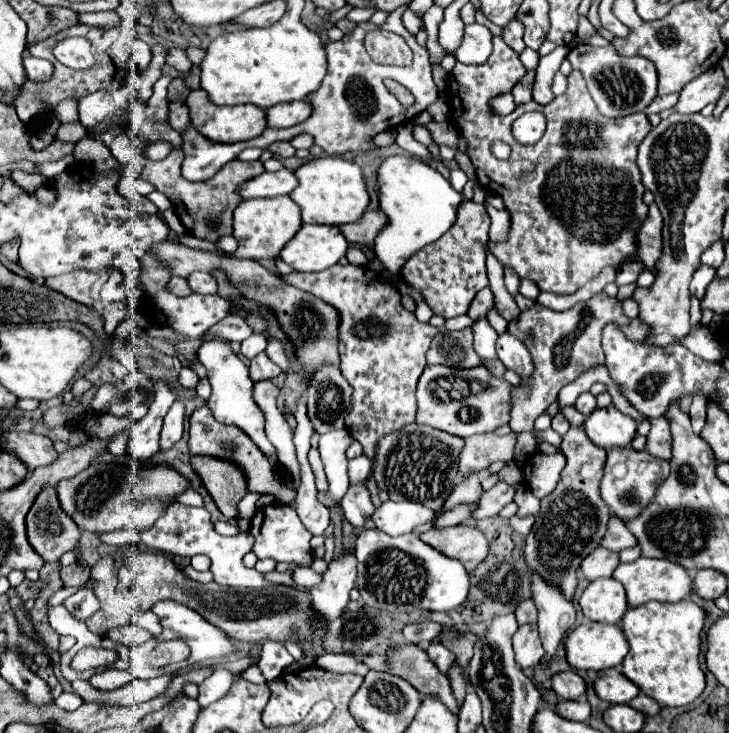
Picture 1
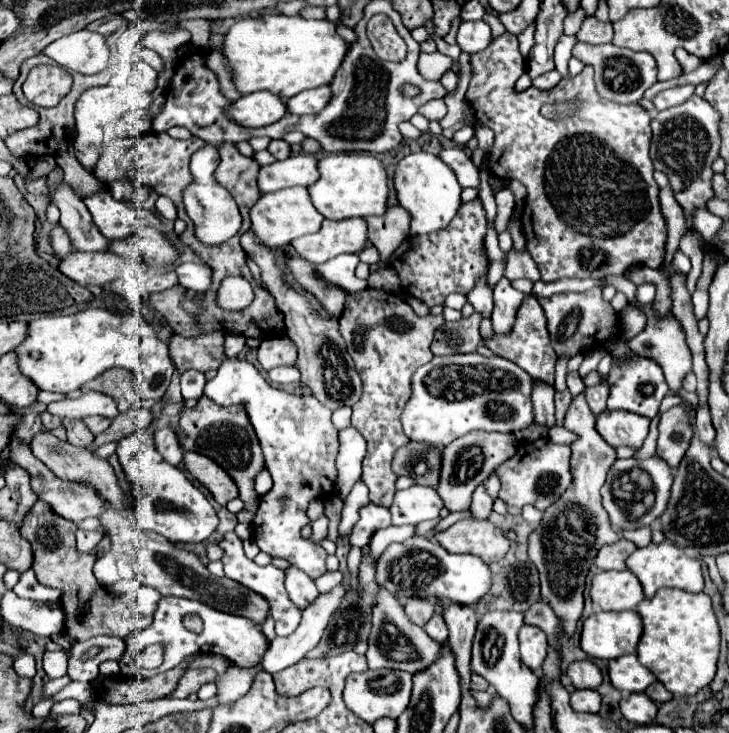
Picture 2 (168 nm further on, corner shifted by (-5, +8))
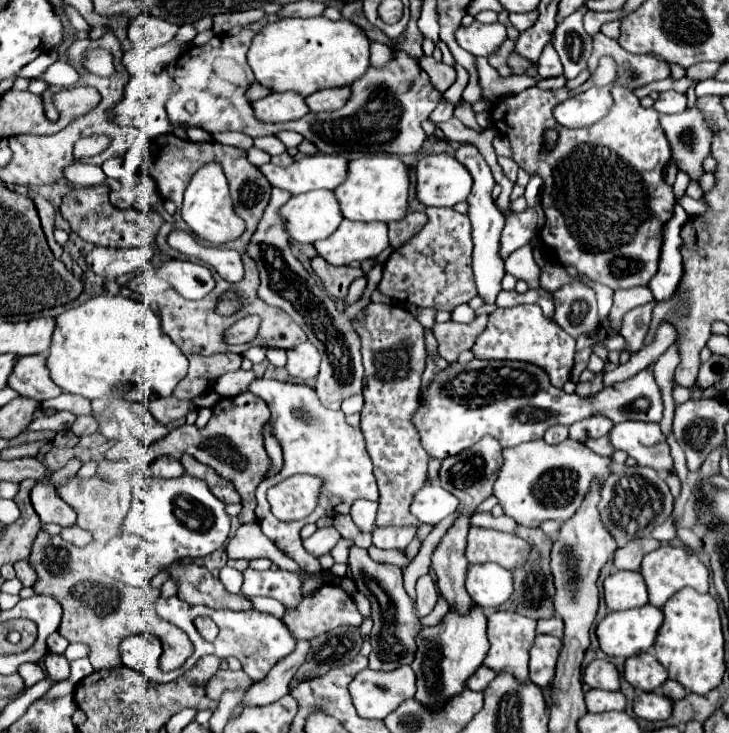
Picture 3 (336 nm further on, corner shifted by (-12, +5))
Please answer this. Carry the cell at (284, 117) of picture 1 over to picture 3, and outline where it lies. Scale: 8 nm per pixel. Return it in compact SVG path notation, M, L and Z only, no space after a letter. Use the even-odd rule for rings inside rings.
M336 87L332 91L316 91L316 95L310 95L306 99L306 105L310 111L332 111L344 107L344 103L350 99L350 87Z

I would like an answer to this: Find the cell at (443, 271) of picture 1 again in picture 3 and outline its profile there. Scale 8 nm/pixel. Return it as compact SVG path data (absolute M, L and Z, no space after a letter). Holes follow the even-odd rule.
M428 207L426 215L428 215L428 223L416 235L416 239L408 241L406 245L396 249L388 257L388 261L384 263L384 269L382 269L382 281L376 285L376 289L396 301L408 301L418 307L452 311L456 305L468 303L470 299L474 299L478 295L476 285L474 285L474 273L472 273L472 237L470 237L472 225L468 223L466 215L456 213L454 209Z

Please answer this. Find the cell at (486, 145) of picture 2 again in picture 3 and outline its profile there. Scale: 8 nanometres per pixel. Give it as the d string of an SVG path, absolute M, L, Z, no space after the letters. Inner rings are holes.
M498 156L497 160L506 177L515 183L517 180L518 165L512 159L502 156Z

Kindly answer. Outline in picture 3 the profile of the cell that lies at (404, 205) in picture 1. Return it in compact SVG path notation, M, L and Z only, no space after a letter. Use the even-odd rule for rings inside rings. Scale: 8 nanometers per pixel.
M428 155L416 167L416 193L420 203L452 207L466 201L472 189L472 175L452 155Z

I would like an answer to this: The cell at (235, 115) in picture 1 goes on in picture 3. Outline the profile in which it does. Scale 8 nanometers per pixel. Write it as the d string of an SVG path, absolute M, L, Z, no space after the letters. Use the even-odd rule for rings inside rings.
M294 91L270 93L268 97L254 101L252 107L254 107L256 117L266 123L294 121L294 119L300 119L302 115L308 113L308 105L306 105L304 97Z

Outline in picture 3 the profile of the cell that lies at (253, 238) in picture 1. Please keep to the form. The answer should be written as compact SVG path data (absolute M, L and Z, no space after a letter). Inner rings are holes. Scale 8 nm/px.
M308 191L294 195L280 209L280 215L286 221L290 239L300 243L314 243L330 237L344 219L334 191Z

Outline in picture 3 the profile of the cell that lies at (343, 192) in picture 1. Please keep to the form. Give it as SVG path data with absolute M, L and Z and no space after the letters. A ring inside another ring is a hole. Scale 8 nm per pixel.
M374 155L350 161L348 179L334 191L342 213L352 221L398 221L408 213L408 191L410 191L410 169L396 155Z

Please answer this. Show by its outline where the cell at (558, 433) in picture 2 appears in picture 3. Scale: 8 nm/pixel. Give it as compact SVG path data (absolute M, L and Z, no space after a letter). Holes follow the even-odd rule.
M604 437L604 439L594 439L592 443L586 443L594 453L598 453L598 455L612 455L614 453L614 447L612 447L612 443L608 441L608 437Z

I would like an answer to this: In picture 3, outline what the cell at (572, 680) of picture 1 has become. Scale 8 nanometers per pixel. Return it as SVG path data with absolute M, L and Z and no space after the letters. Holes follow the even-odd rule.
M592 661L584 669L584 683L588 683L592 689L618 691L620 689L620 673L618 673L616 665L610 661Z

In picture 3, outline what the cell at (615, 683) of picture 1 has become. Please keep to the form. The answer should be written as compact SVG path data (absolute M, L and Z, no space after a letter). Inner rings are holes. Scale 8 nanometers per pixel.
M648 651L626 659L624 675L632 687L640 687L642 691L656 691L668 679L662 663Z

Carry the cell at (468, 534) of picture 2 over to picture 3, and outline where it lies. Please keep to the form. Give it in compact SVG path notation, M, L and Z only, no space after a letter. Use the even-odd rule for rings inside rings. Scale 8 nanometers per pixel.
M470 527L466 559L474 563L498 563L504 569L520 569L530 555L530 545L518 535L494 529Z

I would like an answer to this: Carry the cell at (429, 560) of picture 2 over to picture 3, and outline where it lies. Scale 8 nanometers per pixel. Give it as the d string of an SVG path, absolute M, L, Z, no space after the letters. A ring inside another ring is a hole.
M496 563L470 565L466 591L482 607L500 607L514 591L514 577Z

